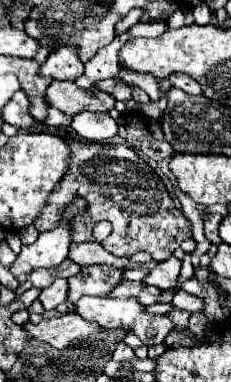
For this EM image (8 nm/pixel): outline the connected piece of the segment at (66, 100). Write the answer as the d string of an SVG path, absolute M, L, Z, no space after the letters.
M53 81L45 89L45 99L49 107L55 107L69 117L81 111L111 111L115 105L115 99L111 95L105 95L97 89L83 91L73 81Z

